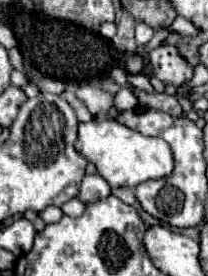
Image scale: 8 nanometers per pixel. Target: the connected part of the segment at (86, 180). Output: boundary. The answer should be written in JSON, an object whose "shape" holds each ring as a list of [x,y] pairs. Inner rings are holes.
{"shape":[[[87,174],[83,176],[79,184],[79,200],[89,202],[89,200],[103,200],[109,196],[109,182],[101,174]]]}

